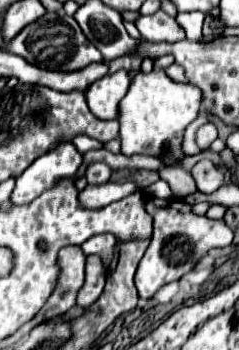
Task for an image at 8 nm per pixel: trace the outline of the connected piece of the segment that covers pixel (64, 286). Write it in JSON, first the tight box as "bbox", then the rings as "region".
{"bbox":[20,246,86,334],"region":[[[66,246],[58,252],[60,264],[62,264],[62,280],[58,288],[54,290],[54,296],[50,296],[50,302],[46,302],[46,308],[30,322],[26,324],[20,332],[28,334],[34,326],[66,314],[70,308],[76,306],[76,296],[80,288],[84,286],[84,266],[86,266],[86,256],[80,246]]]}

